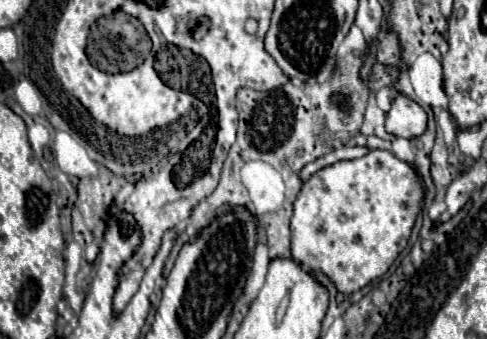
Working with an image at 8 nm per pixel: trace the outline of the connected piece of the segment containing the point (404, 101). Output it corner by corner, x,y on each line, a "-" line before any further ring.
399,94
391,104
385,128
387,128
389,134
393,134
397,138
413,140
413,138
425,134
427,114
417,102
413,102
407,96

